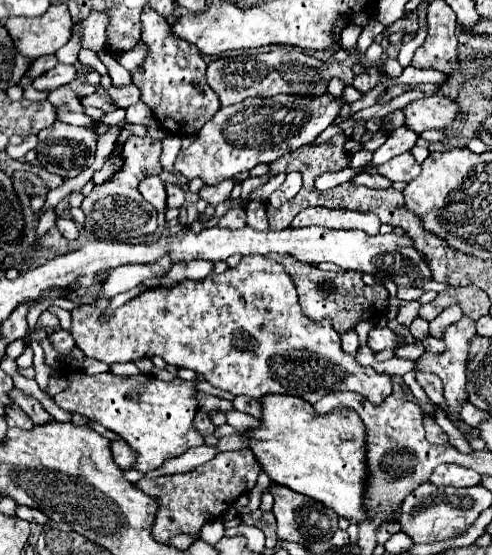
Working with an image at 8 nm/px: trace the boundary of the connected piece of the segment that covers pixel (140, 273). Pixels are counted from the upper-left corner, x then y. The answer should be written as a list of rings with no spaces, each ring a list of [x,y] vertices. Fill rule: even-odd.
[[[160,259],[154,265],[126,265],[126,267],[118,267],[112,269],[110,275],[104,279],[104,289],[102,295],[106,299],[112,299],[118,293],[130,291],[132,287],[146,283],[146,281],[154,281],[162,275],[166,275],[170,271],[170,263],[168,259]]]

